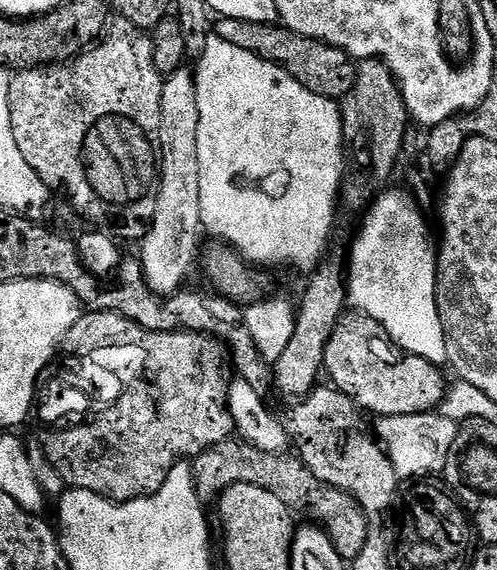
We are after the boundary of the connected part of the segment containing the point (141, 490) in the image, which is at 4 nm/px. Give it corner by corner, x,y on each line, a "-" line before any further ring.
83,312
82,317
76,321
75,326
72,327
71,331
68,331
64,349
67,354
76,355
80,351
89,351
96,347
98,349
112,347
113,345
119,345
120,343
129,341
133,344
150,348
148,379
130,379
126,391
118,397
116,403
102,403
102,421
98,421
98,425
90,425
90,429
73,429
73,427
71,427
68,431
50,431
47,432
47,437
40,442
40,448
42,452
46,454
46,462
56,470
63,483
72,489
92,491
95,498
101,499
106,503
135,501
138,497
147,497
156,491
160,491
160,487
164,487
164,479
168,479
168,471
172,471
175,461
196,458
200,456
205,449
210,449
213,445
219,445
220,443
231,440
232,434
235,432
234,420
230,414
230,408
228,407
228,395
230,394
231,382
231,378
229,376
226,377
226,369
228,373
228,353
221,340
217,337
210,337
207,333
195,335
191,332
164,332
151,339
146,329
139,327
136,323
132,323
131,320
124,319
123,316
116,315
115,312

